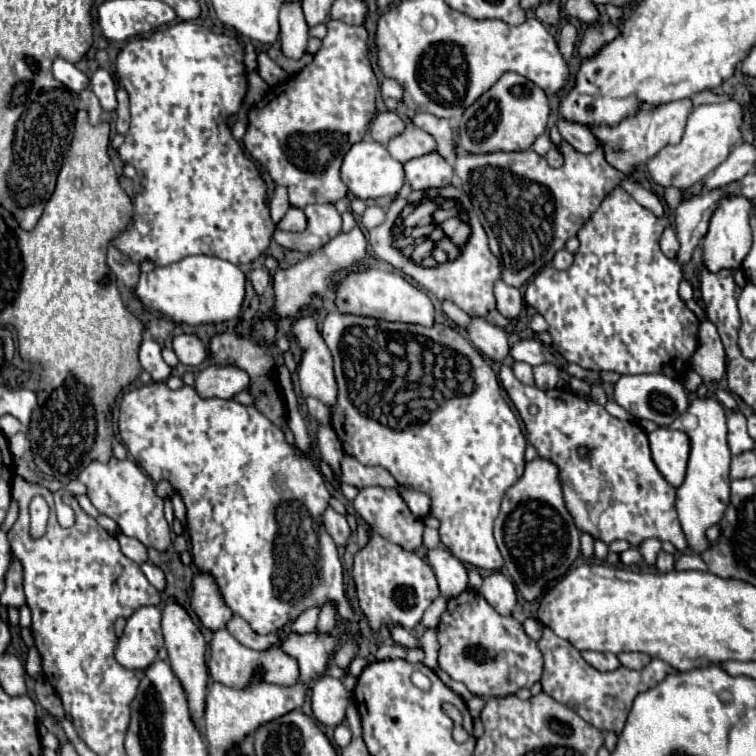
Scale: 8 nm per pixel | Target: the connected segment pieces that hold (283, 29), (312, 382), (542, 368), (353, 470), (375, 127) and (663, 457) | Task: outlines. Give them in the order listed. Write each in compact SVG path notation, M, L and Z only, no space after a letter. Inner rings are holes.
M300 2L284 4L280 10L280 44L288 58L302 58L308 46L308 26Z
M314 308L314 312L310 316L300 316L300 318L292 320L290 330L302 350L302 358L298 364L298 382L300 382L302 394L314 396L314 398L322 400L326 406L332 406L336 402L336 380L334 380L334 372L332 372L332 354L318 332L318 310Z
M550 362L534 366L534 380L540 390L552 390L552 388L556 388L556 384L560 380L560 370L556 364L550 364Z
M344 456L340 462L340 480L344 484L366 488L366 486L384 486L384 488L394 488L398 482L394 476L382 468L382 466L364 466L352 456Z
M380 112L372 122L370 122L370 136L372 140L380 144L388 144L388 140L404 130L404 120L396 116L394 112Z
M658 428L648 434L652 458L660 474L678 488L684 482L686 466L690 458L690 438L682 430Z

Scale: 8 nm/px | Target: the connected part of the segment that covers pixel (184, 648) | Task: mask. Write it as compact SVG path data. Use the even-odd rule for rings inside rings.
M168 598L162 610L162 630L164 630L164 646L168 650L168 660L170 666L174 670L174 674L180 678L186 696L188 696L188 704L190 704L190 712L194 722L200 726L202 724L202 716L204 716L204 700L206 700L206 688L208 688L208 668L206 668L206 640L200 632L200 628L194 624L192 616L188 614L188 610L178 604L176 598Z

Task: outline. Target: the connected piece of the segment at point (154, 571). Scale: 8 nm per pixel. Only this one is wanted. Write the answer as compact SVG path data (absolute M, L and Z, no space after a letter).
M144 562L144 564L140 564L140 570L144 572L144 576L148 578L148 582L154 586L154 588L158 588L158 590L164 590L164 574L162 574L162 570L160 568L156 568L154 564L150 564L150 562Z

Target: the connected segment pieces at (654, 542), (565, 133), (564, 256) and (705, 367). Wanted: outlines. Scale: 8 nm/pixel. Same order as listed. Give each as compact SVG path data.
M648 538L648 540L644 540L644 542L640 544L638 550L642 552L644 562L650 564L650 566L654 566L654 564L656 564L656 556L658 556L658 552L662 550L662 542L660 542L658 538Z
M560 118L556 126L558 126L562 138L564 138L566 142L570 142L578 152L588 154L588 152L594 150L594 146L598 144L596 136L594 136L594 134L590 132L590 128L584 126L584 124L578 124L578 122L570 122L570 120Z
M558 250L556 256L554 256L554 260L552 260L554 268L558 268L558 270L566 270L566 268L570 268L572 262L574 262L574 256L572 256L568 250Z
M704 320L700 326L700 344L694 354L694 370L706 384L714 384L726 374L726 354L716 326L710 320Z

